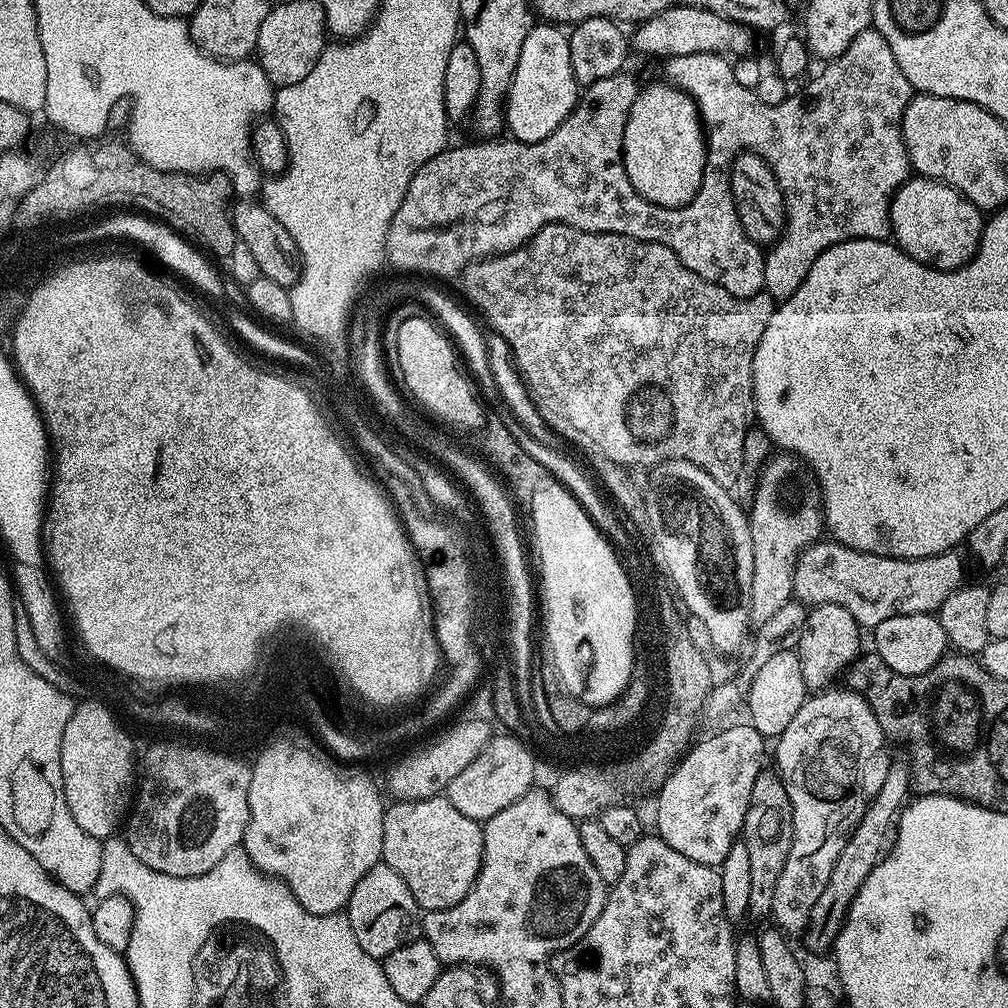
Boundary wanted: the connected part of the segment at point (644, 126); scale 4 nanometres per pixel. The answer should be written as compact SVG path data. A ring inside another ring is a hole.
M671 82L639 89L624 131L626 174L638 194L663 208L681 208L702 186L708 149L700 109L688 93Z

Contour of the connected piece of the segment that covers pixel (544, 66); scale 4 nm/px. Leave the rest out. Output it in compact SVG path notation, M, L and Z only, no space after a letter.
M551 22L537 23L522 42L522 58L506 101L506 128L511 139L524 144L542 142L576 109L578 85L570 66L568 32Z

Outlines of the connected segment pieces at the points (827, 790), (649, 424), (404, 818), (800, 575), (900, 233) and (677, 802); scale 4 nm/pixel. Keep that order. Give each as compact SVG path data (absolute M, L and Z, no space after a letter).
M843 687L835 688L809 695L802 710L798 710L790 726L786 726L775 741L774 768L792 807L792 841L786 854L786 866L782 866L782 874L778 874L778 882L774 886L770 916L776 919L775 927L785 934L800 934L807 929L810 910L814 910L814 902L818 902L822 890L826 890L830 870L834 862L838 862L842 846L846 846L848 836L855 830L870 801L878 790L882 790L882 782L886 782L888 773L889 757L876 756L886 745L886 737L874 710L860 693Z
M548 224L535 232L522 247L502 252L499 256L481 258L469 264L462 273L462 279L469 302L492 323L491 331L500 334L509 344L511 358L538 414L557 437L565 440L572 436L579 447L600 448L600 451L615 460L643 464L647 470L663 460L694 462L694 466L706 470L706 474L710 474L714 482L729 490L735 489L736 479L744 468L744 439L748 436L748 420L750 424L750 413L754 408L754 354L758 350L758 342L762 342L762 334L774 311L774 299L771 294L761 290L753 296L735 296L722 286L702 278L694 270L687 268L666 246L649 240L635 240L632 236L622 234L587 232L565 224Z
M443 795L428 800L401 800L385 807L383 863L390 865L410 886L416 904L424 912L446 910L472 888L484 861L484 829L462 814Z
M819 540L796 560L793 597L806 606L842 606L854 614L864 630L875 630L886 618L902 614L936 614L942 602L965 583L964 560L958 553L953 550L921 560L899 560L854 550L833 540Z
M917 175L904 181L903 186L892 195L892 236L895 243L918 262L928 264L931 268L961 268L976 255L980 247L982 231L981 209L974 207L958 190L946 186L927 176Z
M750 722L732 724L691 745L659 785L656 828L661 840L678 854L716 868L741 835L750 790L762 771L766 738Z

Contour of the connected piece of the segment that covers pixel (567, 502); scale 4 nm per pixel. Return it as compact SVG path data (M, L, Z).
M562 492L554 497L554 504L556 504L556 524L547 524L547 522L541 522L531 525L530 532L532 532L532 540L536 543L536 556L540 559L540 586L538 582L538 588L544 591L544 606L542 606L542 612L546 616L546 638L551 642L552 649L554 649L554 666L560 667L560 673L562 673L562 682L568 683L568 689L572 692L580 692L580 696L584 696L584 700L592 700L592 704L600 704L600 700L612 700L616 697L616 692L620 692L620 688L624 688L624 680L628 680L628 640L633 640L637 636L638 631L638 615L637 615L637 603L638 600L635 596L628 596L628 584L624 584L624 576L620 576L620 568L616 568L616 563L620 561L621 557L618 555L617 549L609 543L609 539L600 531L597 527L597 523L592 521L591 518L584 512L583 506L581 506L575 498L572 497L569 492Z

